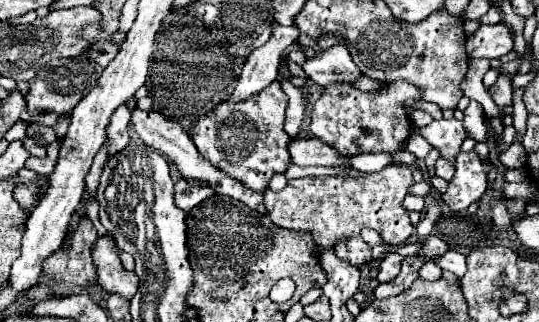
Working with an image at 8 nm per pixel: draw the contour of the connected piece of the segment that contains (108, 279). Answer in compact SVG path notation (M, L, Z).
M98 238L92 258L98 268L98 284L108 294L120 294L122 298L132 300L138 290L138 276L134 272L126 272L120 264L116 242L110 238Z

